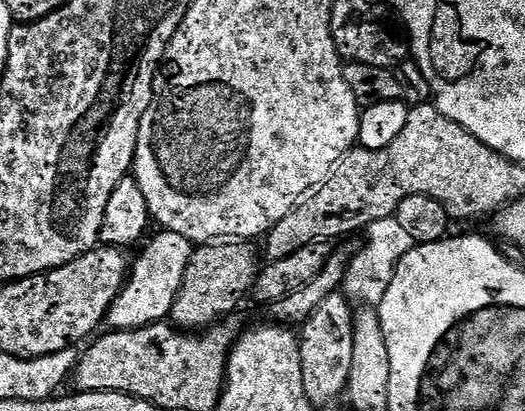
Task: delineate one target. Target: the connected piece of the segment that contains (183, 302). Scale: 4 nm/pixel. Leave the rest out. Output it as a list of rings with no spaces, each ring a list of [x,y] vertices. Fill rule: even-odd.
[[[214,242],[194,247],[171,313],[172,323],[178,329],[204,330],[234,315],[245,296],[247,300],[263,267],[262,257],[253,247],[249,242]]]

